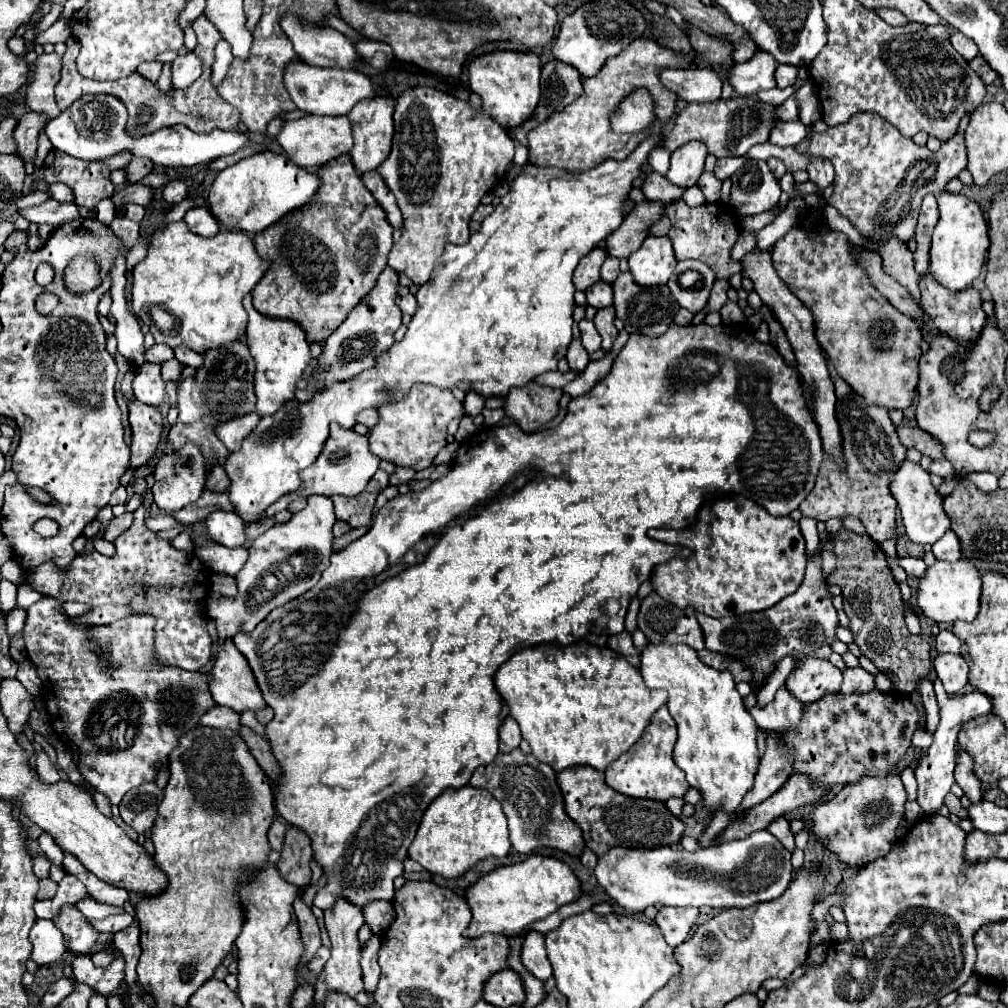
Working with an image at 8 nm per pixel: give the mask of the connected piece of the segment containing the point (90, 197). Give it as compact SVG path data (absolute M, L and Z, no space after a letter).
M50 150L46 160L44 160L44 182L48 186L52 186L54 182L62 182L62 184L72 188L72 192L76 196L76 204L86 206L86 208L96 208L96 204L102 198L108 198L114 194L114 184L110 182L110 172L116 168L124 168L130 160L132 160L132 156L120 154L116 158L110 158L108 162L80 162L64 152Z

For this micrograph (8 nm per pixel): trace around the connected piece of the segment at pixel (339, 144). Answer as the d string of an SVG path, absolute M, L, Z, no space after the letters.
M302 116L282 124L276 142L298 166L322 166L352 148L352 126L346 116Z

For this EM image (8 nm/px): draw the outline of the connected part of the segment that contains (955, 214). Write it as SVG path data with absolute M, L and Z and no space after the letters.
M942 192L938 196L938 212L940 220L932 234L930 248L930 272L938 284L942 284L950 292L966 290L980 274L984 266L984 254L988 252L988 222L980 210L980 206L960 194Z

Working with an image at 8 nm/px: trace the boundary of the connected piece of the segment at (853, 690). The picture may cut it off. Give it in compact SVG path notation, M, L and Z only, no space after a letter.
M844 668L842 670L842 694L864 694L864 690L872 690L874 688L874 676L868 674L862 668Z

